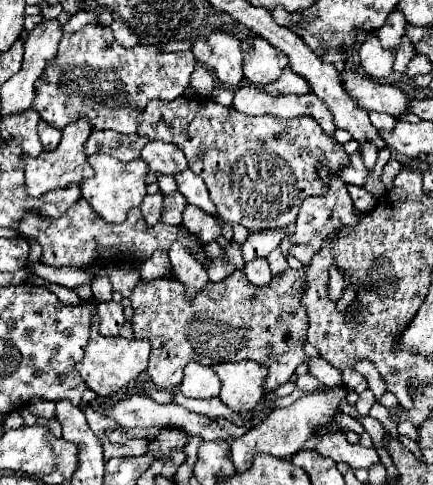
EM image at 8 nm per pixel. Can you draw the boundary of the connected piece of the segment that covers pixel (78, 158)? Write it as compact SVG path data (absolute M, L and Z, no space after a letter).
M77 120L69 126L65 126L63 130L63 138L59 142L59 146L55 148L55 152L41 152L37 158L25 158L25 190L31 198L39 198L49 190L55 188L63 188L63 186L71 186L71 184L81 184L81 180L93 177L91 166L87 166L87 158L83 154L83 142L89 138L91 134L91 126L85 120Z

